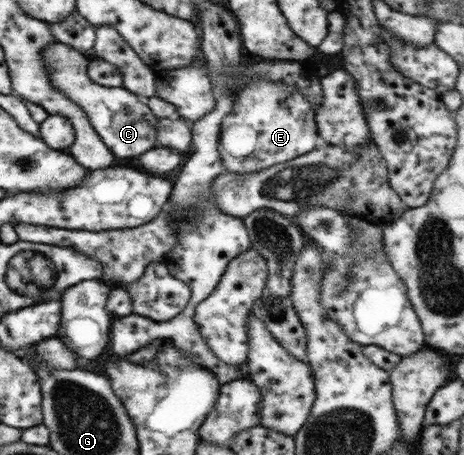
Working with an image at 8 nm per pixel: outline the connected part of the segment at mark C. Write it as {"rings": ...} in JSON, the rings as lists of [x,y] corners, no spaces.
{"rings":[[[54,42],[52,46],[42,50],[42,57],[50,75],[50,83],[62,93],[66,93],[74,103],[86,111],[94,129],[101,135],[113,154],[118,158],[132,158],[141,156],[148,150],[156,148],[158,144],[157,118],[147,105],[146,99],[126,90],[124,86],[109,88],[95,83],[89,77],[89,61],[82,52],[74,50],[68,44]]]}

